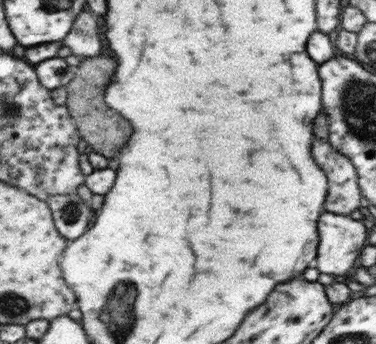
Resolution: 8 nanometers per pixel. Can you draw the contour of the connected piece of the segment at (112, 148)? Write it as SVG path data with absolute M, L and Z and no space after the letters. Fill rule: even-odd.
M110 57L84 58L81 59L76 77L67 85L69 101L66 107L81 126L82 135L88 145L107 159L118 157L134 135L134 127L130 120L118 111L110 111L110 106L106 101L108 85L111 83L116 69L118 69L118 63ZM114 131L118 131L118 139L114 139L114 143L110 143L112 139L100 139L106 135L114 135Z

